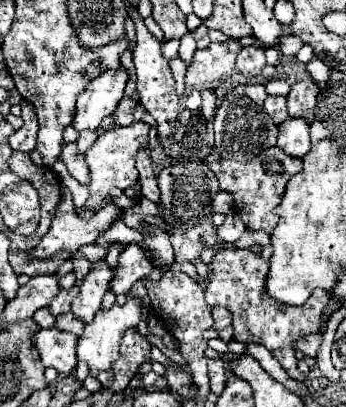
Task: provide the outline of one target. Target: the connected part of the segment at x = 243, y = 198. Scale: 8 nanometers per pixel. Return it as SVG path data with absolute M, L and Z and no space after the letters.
M277 145L271 149L265 149L263 153L259 153L257 157L253 157L251 161L245 161L245 163L229 161L229 159L221 157L219 151L217 153L213 151L207 157L207 165L217 175L219 189L229 191L233 195L235 211L247 225L247 229L267 231L267 233L271 233L271 229L275 227L277 217L273 215L273 207L279 203L279 197L283 195L283 189L285 189L289 177L293 177L295 173L299 173L303 169L303 161L299 157L291 157L291 155L283 153L283 149L279 149Z

